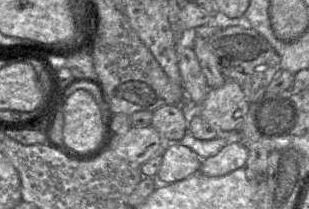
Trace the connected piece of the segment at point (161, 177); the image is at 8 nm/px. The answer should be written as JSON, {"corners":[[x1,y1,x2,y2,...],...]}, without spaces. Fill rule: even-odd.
{"corners":[[170,143,157,173,159,182,174,183,199,171,201,158,190,148]]}

